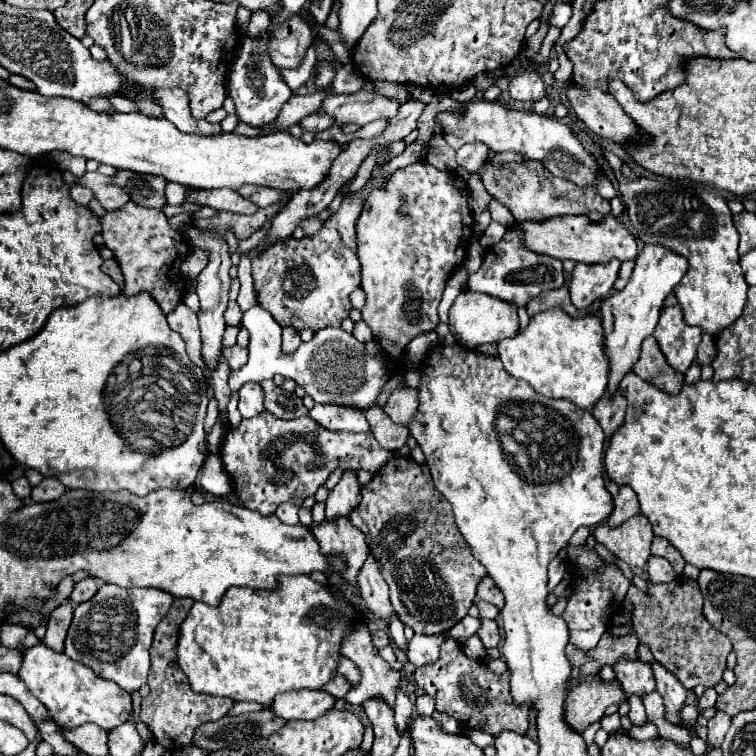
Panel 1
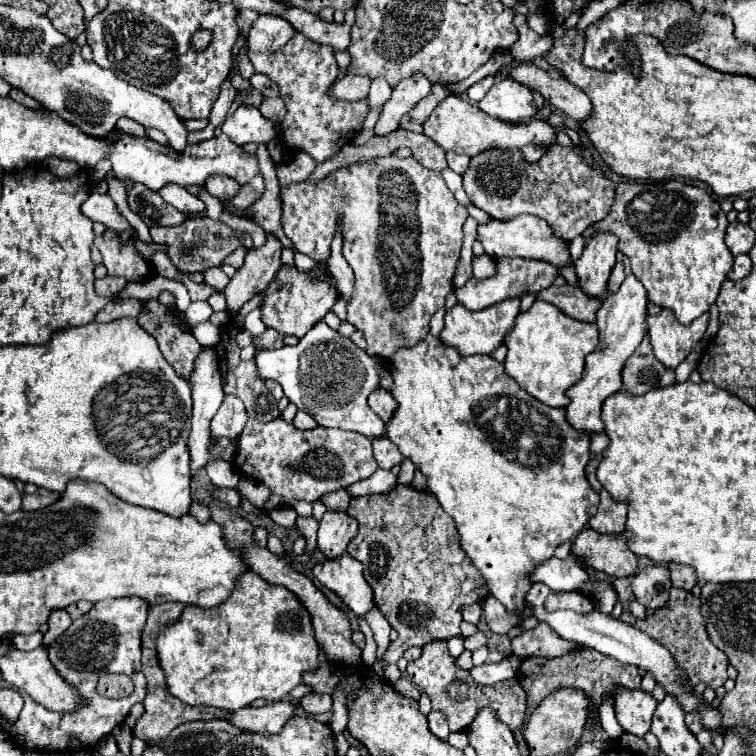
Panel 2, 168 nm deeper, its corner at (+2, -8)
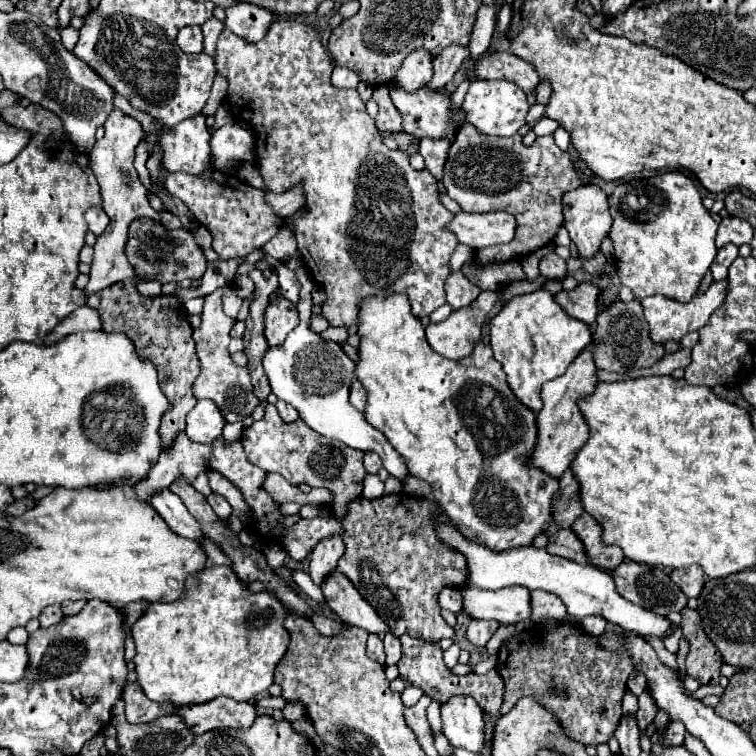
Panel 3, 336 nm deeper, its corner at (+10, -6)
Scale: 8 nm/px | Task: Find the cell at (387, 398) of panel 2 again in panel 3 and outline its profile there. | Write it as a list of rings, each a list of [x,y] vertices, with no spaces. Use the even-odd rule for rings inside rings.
[[[353,380],[351,382],[351,404],[359,410],[359,412],[363,412],[365,410],[365,388],[361,386],[361,382],[357,382],[357,380]]]

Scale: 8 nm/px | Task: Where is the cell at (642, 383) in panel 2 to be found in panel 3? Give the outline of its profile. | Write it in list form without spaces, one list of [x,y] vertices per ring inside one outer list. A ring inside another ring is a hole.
[[[617,300],[605,310],[599,310],[595,320],[595,330],[593,330],[593,342],[595,342],[593,346],[595,366],[619,374],[625,374],[629,368],[649,368],[665,356],[663,346],[651,342],[649,324],[645,322],[639,300],[631,300],[631,302]]]

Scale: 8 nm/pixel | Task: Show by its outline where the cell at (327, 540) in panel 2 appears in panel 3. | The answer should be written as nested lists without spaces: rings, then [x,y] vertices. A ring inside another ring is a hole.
[[[339,536],[319,542],[319,546],[315,546],[315,550],[311,554],[311,562],[309,562],[311,580],[315,584],[321,584],[331,572],[335,572],[337,562],[343,556],[343,552],[345,552],[345,546]]]

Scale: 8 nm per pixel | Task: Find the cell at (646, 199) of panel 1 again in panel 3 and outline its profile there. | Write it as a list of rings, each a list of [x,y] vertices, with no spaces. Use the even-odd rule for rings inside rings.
[[[679,170],[623,182],[609,196],[609,206],[613,216],[609,238],[613,240],[621,284],[631,288],[637,300],[661,294],[689,302],[717,254],[717,222],[701,204],[695,182]]]

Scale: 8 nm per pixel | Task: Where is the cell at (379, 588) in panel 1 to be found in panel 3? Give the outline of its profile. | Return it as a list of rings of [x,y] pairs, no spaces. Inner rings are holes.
[[[371,634],[369,640],[367,640],[367,656],[379,664],[385,662],[385,652],[383,652],[383,642],[379,636]]]

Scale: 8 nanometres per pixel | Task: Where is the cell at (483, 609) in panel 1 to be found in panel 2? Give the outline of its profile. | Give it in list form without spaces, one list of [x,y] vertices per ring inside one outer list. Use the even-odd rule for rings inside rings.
[[[471,604],[471,606],[463,608],[463,620],[471,622],[471,624],[479,624],[479,620],[481,620],[481,606],[479,604]]]

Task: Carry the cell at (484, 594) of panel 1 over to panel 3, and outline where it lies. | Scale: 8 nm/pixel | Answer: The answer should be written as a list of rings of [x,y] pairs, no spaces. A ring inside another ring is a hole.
[[[469,622],[469,626],[467,626],[467,640],[473,646],[483,648],[497,628],[499,628],[497,622]]]

